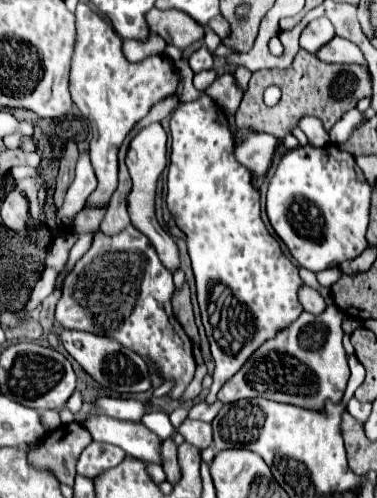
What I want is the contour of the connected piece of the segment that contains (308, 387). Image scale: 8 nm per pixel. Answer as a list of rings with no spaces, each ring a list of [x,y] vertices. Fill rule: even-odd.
[[[325,309],[321,315],[303,311],[289,327],[267,339],[257,353],[219,389],[217,399],[233,403],[249,397],[265,397],[281,403],[301,405],[305,409],[321,409],[325,399],[339,401],[349,379],[347,353],[343,349],[343,313],[341,309]]]

